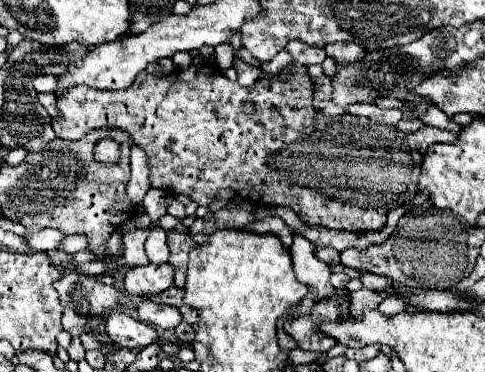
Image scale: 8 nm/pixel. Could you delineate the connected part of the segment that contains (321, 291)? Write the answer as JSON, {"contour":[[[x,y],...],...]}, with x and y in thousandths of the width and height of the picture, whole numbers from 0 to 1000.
{"contour":[[[621,624],[608,629],[608,651],[600,661],[600,688],[604,688],[604,720],[608,720],[612,753],[633,763],[637,790],[612,823],[600,823],[592,844],[629,849],[645,833],[649,812],[678,801],[691,785],[691,774],[678,758],[682,720],[678,720],[678,710],[662,704],[649,688],[649,661]]]}

